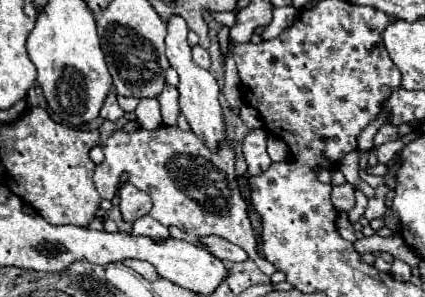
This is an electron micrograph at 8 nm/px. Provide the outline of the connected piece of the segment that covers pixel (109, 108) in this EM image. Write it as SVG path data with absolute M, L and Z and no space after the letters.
M111 92L111 94L105 98L105 104L103 104L103 108L101 108L101 118L115 122L115 120L119 120L123 114L125 114L123 108L117 104L117 94Z

